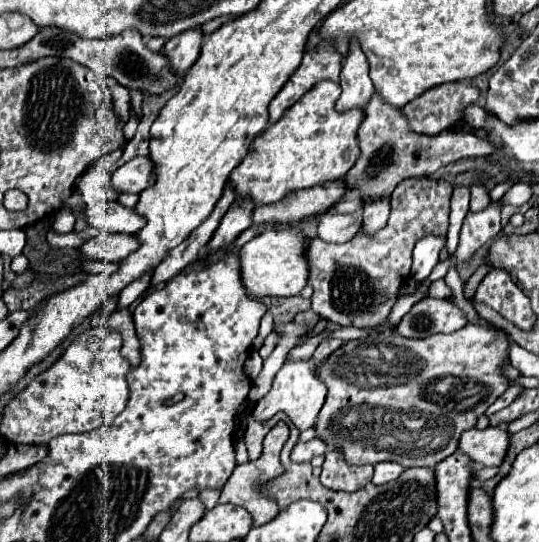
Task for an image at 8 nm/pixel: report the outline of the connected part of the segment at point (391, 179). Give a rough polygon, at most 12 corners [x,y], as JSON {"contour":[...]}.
{"contour":[[377,92],[347,182],[371,202],[405,178],[495,144],[471,132],[415,134]]}

